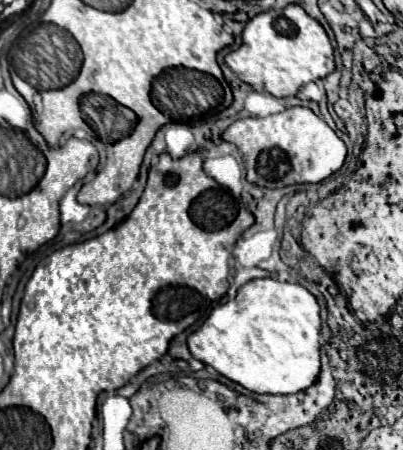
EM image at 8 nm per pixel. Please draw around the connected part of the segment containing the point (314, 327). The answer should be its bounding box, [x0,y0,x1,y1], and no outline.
[187,278,321,394]

